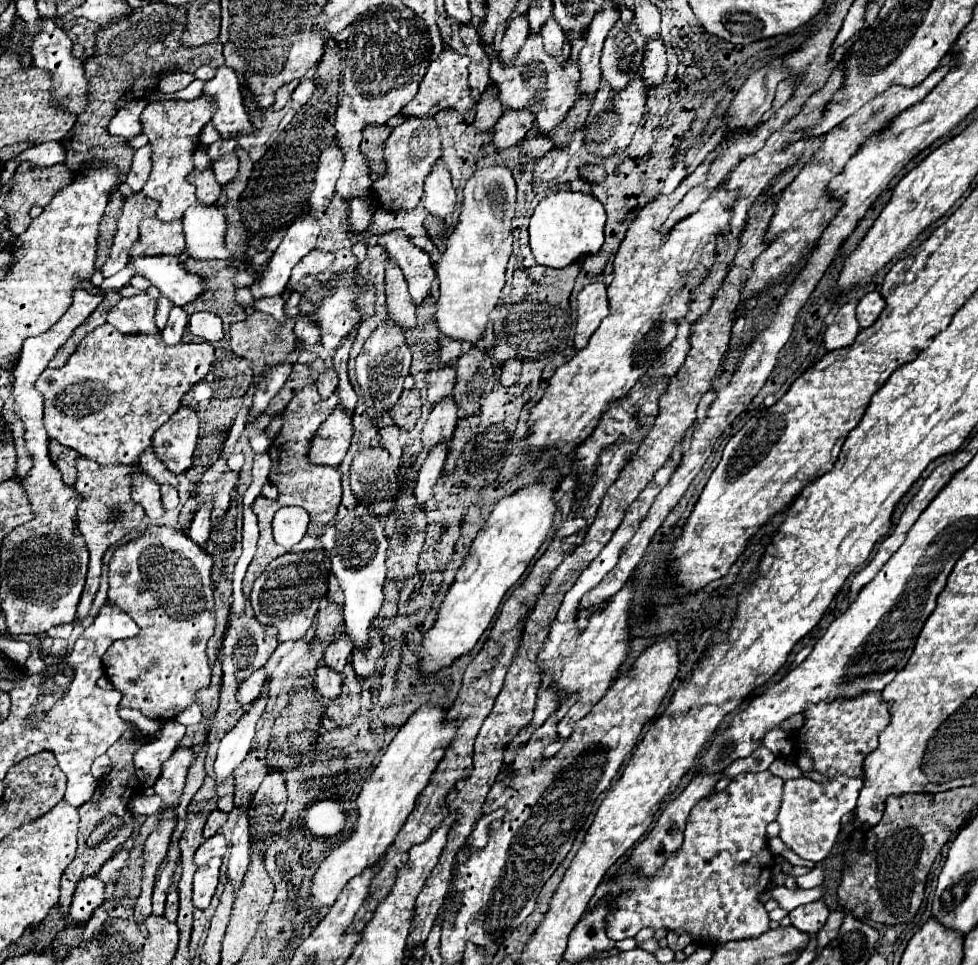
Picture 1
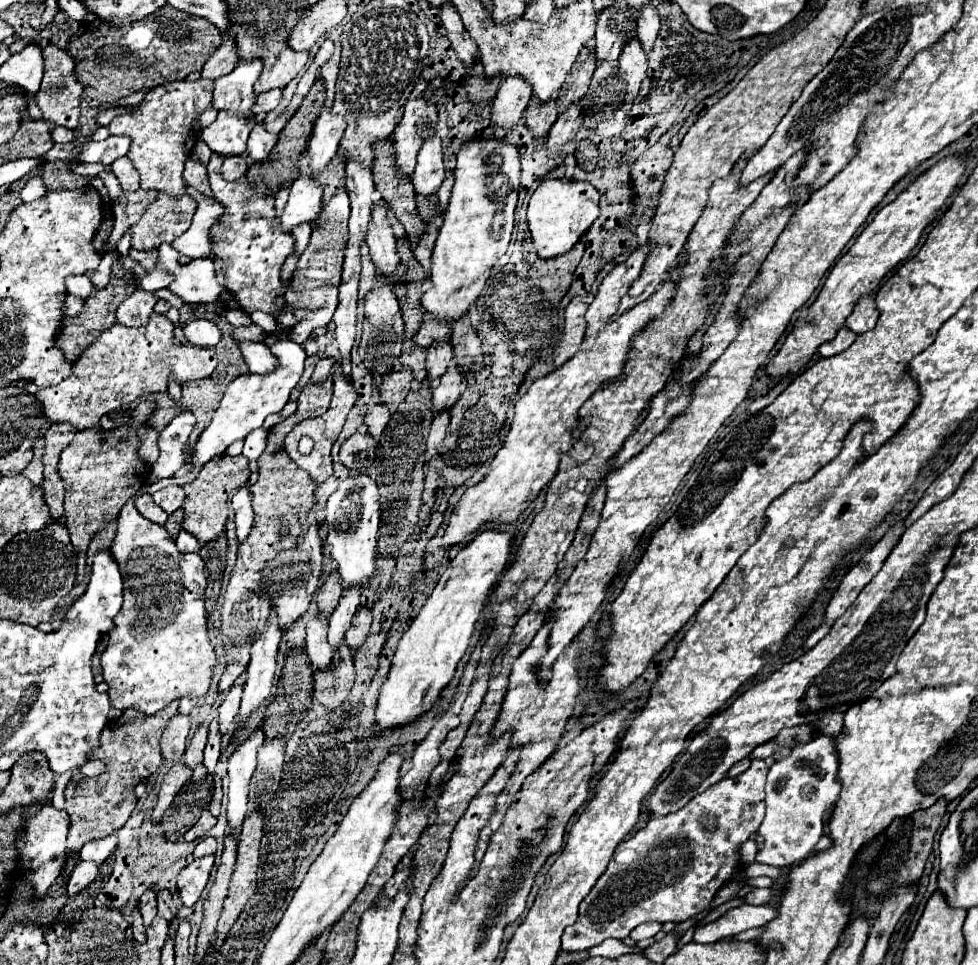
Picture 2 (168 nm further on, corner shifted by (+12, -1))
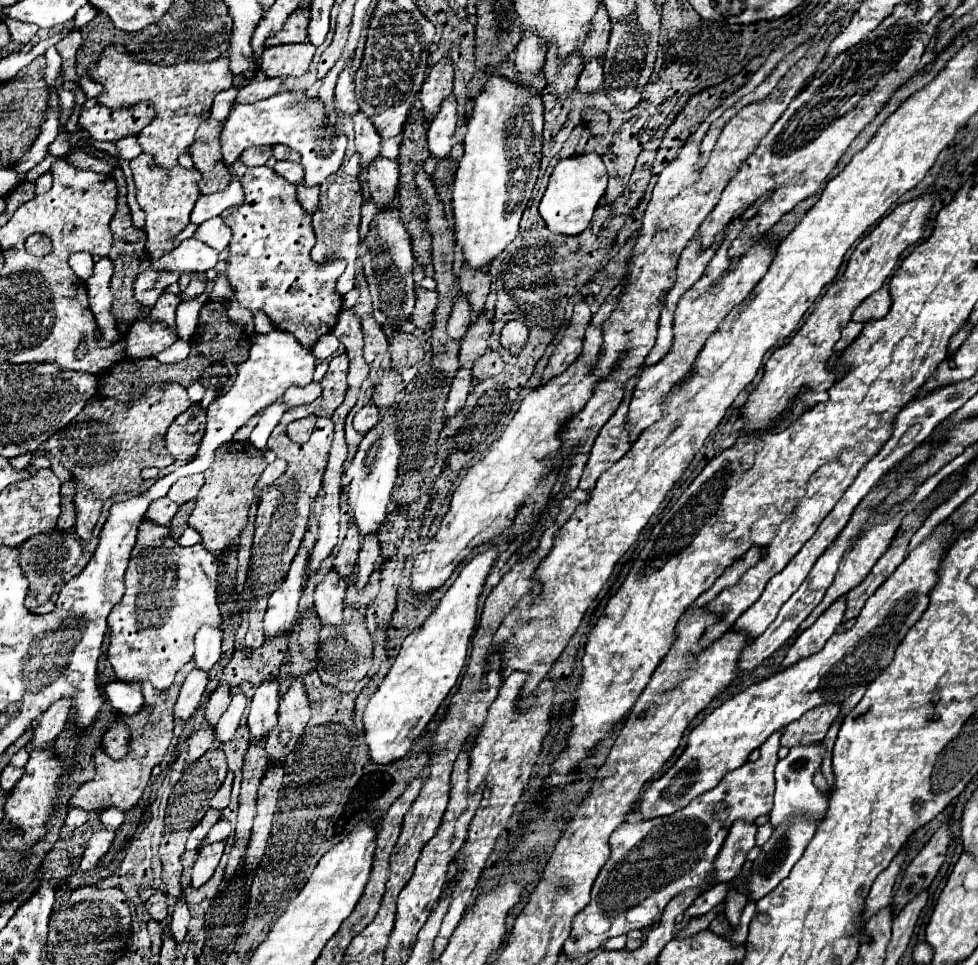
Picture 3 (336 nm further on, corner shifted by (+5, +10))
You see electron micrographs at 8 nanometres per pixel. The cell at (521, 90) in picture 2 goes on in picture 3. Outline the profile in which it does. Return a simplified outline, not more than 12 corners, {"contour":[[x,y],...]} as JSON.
{"contour":[[536,31],[522,33],[516,71],[538,71],[546,59],[546,41]]}

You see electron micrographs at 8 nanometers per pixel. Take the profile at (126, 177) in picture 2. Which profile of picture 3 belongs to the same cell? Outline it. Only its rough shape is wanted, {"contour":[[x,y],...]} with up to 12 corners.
{"contour":[[130,161],[152,261],[190,223],[200,171]]}

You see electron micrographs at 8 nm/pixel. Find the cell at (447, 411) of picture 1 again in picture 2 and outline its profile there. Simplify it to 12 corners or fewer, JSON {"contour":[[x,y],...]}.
{"contour":[[451,364],[433,390],[433,410],[449,410],[461,396],[461,374]]}

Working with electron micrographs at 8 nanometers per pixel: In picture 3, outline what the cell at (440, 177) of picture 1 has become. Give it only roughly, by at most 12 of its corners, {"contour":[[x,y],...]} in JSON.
{"contour":[[456,95],[442,101],[428,129],[436,159],[456,145]]}

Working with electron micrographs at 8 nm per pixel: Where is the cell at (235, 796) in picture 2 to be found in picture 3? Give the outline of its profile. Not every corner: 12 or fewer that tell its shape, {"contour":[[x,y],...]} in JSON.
{"contour":[[264,681],[250,703],[250,741],[276,725],[280,685]]}

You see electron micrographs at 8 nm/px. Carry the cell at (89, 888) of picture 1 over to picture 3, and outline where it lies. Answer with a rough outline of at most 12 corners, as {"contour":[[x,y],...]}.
{"contour":[[98,831],[88,839],[80,869],[90,871],[114,841],[114,831]]}

